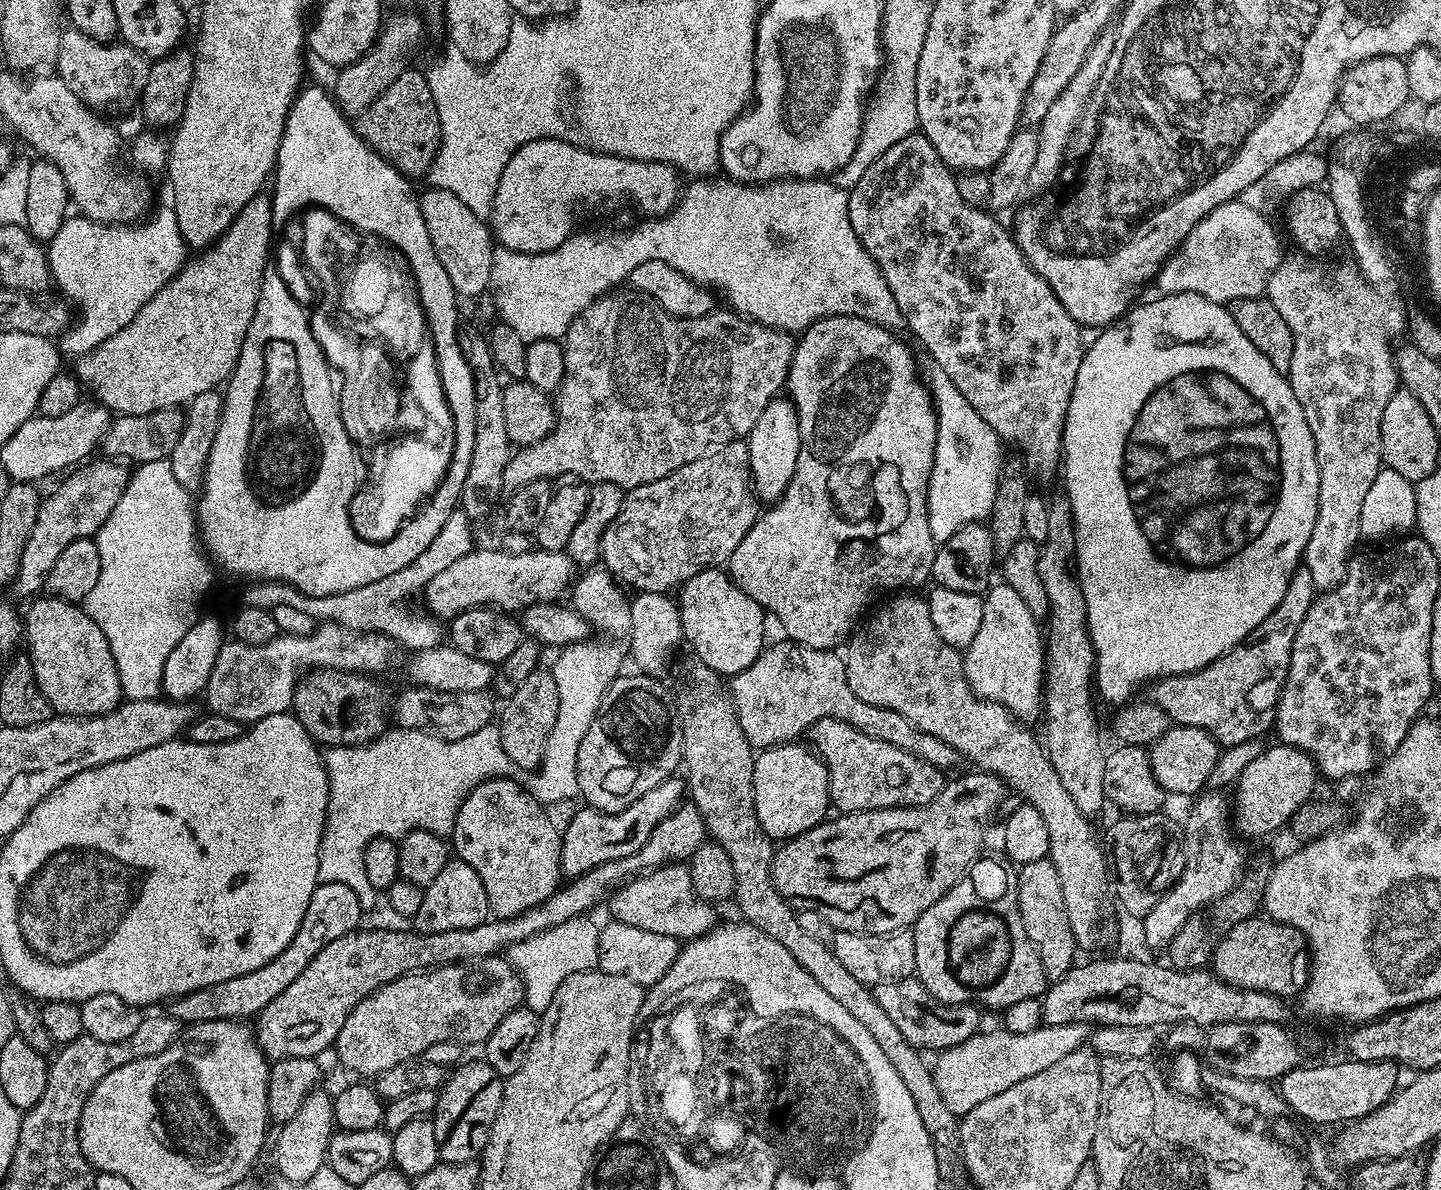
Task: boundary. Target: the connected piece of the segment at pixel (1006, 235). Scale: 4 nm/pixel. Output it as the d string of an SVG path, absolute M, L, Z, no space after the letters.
M917 130L911 132L902 142L894 142L890 150L886 150L866 170L866 174L855 177L853 188L848 192L848 213L850 214L850 226L854 226L854 235L862 242L862 246L870 254L870 258L876 260L880 268L882 278L886 278L886 286L894 294L894 302L898 302L903 323L908 323L910 331L916 335L916 340L932 355L935 367L946 374L946 378L978 410L982 417L994 431L999 434L1005 445L1013 444L1024 461L1025 469L1033 477L1040 480L1048 480L1052 475L1059 473L1062 468L1062 453L1064 451L1064 419L1070 406L1070 398L1074 394L1074 382L1078 378L1078 366L1082 366L1086 346L1080 337L1081 325L1062 306L1062 302L1054 294L1054 290L1046 281L1028 265L1028 260L1021 254L1020 247L1016 245L1013 233L1007 232L994 217L991 211L980 206L968 204L958 194L956 185L957 177L953 169L942 162L938 150L930 146L930 138Z

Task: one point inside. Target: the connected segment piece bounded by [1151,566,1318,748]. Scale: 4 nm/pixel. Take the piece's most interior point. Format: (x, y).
(1234, 698)

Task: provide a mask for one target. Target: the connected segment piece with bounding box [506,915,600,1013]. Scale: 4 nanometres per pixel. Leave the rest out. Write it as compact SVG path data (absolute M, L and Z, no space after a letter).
M587 915L570 918L570 922L562 922L545 932L534 934L522 942L507 949L506 959L512 963L524 983L524 1004L541 1013L550 1006L558 986L570 974L586 972L597 967L600 955L598 954L598 938L600 928L594 921L588 920Z

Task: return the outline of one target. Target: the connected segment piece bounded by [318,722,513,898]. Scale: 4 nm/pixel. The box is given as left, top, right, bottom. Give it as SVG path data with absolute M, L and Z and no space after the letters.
M492 722L482 726L480 730L475 730L474 734L469 734L466 738L459 738L457 741L444 741L442 738L432 737L426 732L420 732L418 729L406 729L399 726L393 727L393 729L393 732L391 730L385 731L383 735L370 741L368 744L338 745L336 747L329 747L323 753L324 768L328 772L328 818L324 821L324 833L322 834L320 853L318 854L318 878L322 884L326 882L342 882L342 886L350 886L350 890L354 890L362 898L367 897L367 894L369 895L370 892L366 870L364 869L364 847L371 840L383 838L391 842L396 842L401 837L407 835L408 832L416 829L432 832L441 838L451 837L456 815L465 798L482 781L507 777L509 775L508 768L511 769L513 767L512 759L508 757L506 750L502 746L502 742L498 738L497 725Z

